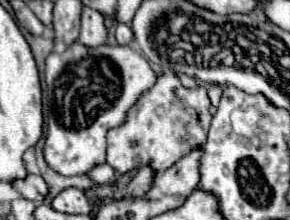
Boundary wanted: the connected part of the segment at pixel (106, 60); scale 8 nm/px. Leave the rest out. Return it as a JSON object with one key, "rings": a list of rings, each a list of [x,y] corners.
{"rings":[[[72,44],[70,52],[58,54],[52,52],[46,58],[46,96],[48,106],[54,106],[54,112],[48,114],[48,136],[44,146],[46,162],[52,170],[64,176],[88,174],[94,166],[106,162],[106,132],[110,128],[120,126],[126,120],[128,108],[138,100],[142,92],[152,88],[156,82],[156,74],[150,68],[148,60],[138,54],[132,46],[98,46],[98,48],[84,48],[82,44]]]}

